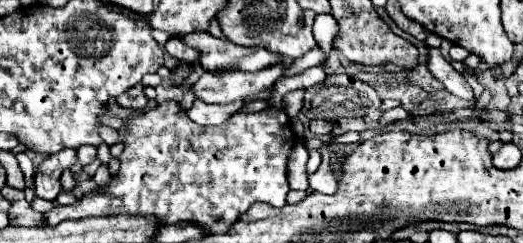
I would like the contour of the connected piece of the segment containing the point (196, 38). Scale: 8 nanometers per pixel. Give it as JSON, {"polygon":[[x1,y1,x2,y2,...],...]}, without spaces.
{"polygon":[[195,31,179,37,199,51,199,63,205,71,259,71,281,61,281,55,261,47,241,47,227,39,217,39,207,31]]}

